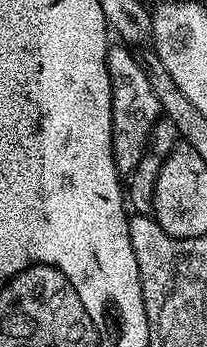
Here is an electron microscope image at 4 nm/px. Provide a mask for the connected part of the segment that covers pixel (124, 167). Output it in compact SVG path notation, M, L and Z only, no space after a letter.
M125 43L111 44L106 51L106 66L112 83L112 151L122 175L128 175L143 164L142 156L147 156L150 132L162 113L156 91L152 91L152 83L148 83L148 75L142 70L141 60L130 53L133 53L131 46Z

